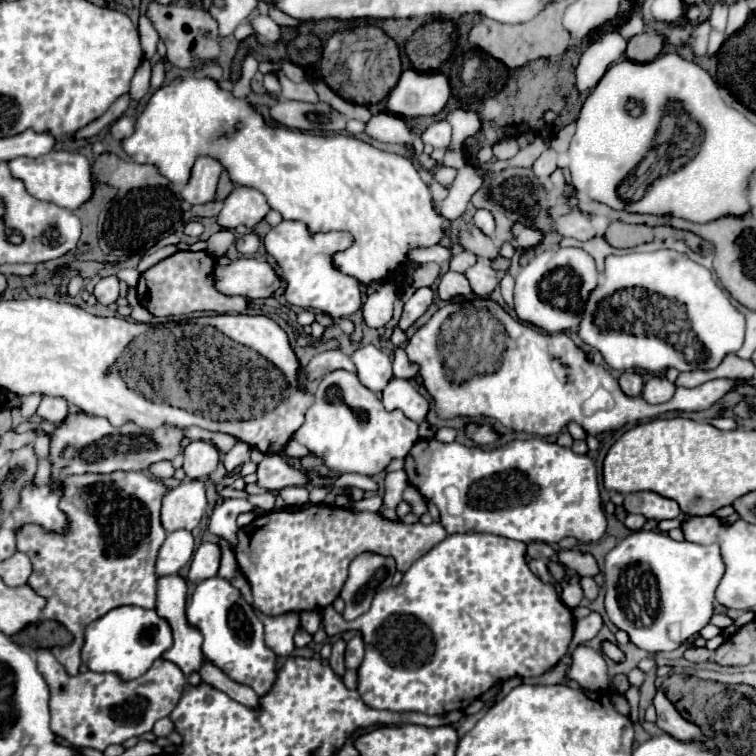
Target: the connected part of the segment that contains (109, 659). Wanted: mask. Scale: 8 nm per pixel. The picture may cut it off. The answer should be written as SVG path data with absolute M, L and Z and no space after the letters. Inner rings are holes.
M118 606L116 610L104 614L104 618L98 618L86 626L80 656L92 672L114 672L120 674L120 678L126 682L144 674L144 670L148 670L148 666L152 666L152 662L160 658L170 646L172 630L168 622L156 614L156 610L140 606Z

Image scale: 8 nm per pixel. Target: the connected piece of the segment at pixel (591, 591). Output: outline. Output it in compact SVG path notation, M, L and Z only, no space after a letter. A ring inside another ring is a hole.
M580 578L580 588L582 588L586 600L594 602L598 598L598 586L596 586L594 578Z

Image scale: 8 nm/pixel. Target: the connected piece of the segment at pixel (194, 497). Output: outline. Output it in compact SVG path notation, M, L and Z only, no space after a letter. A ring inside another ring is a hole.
M202 480L182 482L162 500L162 526L166 532L180 528L194 530L206 510L206 486Z

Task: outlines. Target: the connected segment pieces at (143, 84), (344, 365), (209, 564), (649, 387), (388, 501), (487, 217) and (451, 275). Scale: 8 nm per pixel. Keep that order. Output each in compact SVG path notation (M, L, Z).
M144 60L132 80L132 88L130 88L132 100L140 100L150 90L150 74L152 74L152 64L148 60Z
M326 350L326 352L320 352L316 354L308 366L304 368L306 372L306 378L308 380L318 380L322 378L324 374L332 372L332 370L348 370L348 372L356 372L350 356L342 354L340 350Z
M204 542L194 558L192 558L192 566L190 566L190 574L188 578L194 580L194 582L200 582L200 580L206 580L206 578L212 578L218 574L218 566L220 566L220 546L214 544L214 542Z
M654 376L646 382L644 390L642 390L642 398L650 404L662 404L662 402L668 402L674 394L676 386L664 378L664 376Z
M402 470L386 474L384 480L384 496L382 496L382 506L378 514L386 520L398 520L396 516L396 506L402 502L402 492L408 486L408 478Z
M478 210L474 214L474 224L486 234L486 236L492 236L494 234L494 218L492 214L488 214L488 210Z
M448 270L448 272L440 274L436 292L438 292L438 296L440 296L442 300L450 300L450 298L454 298L454 296L466 296L466 294L470 294L472 290L470 290L470 284L468 284L468 280L466 280L464 274L458 274L458 272Z

